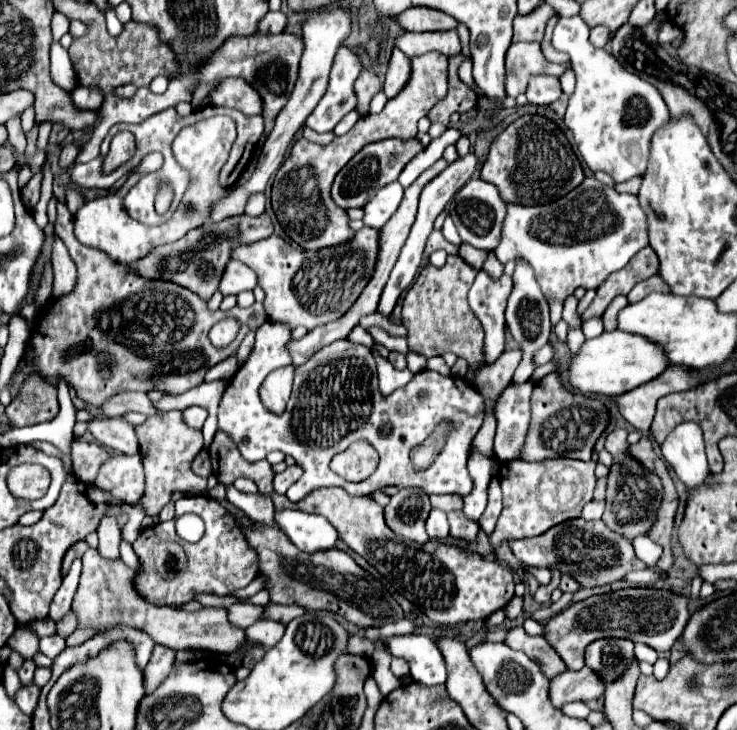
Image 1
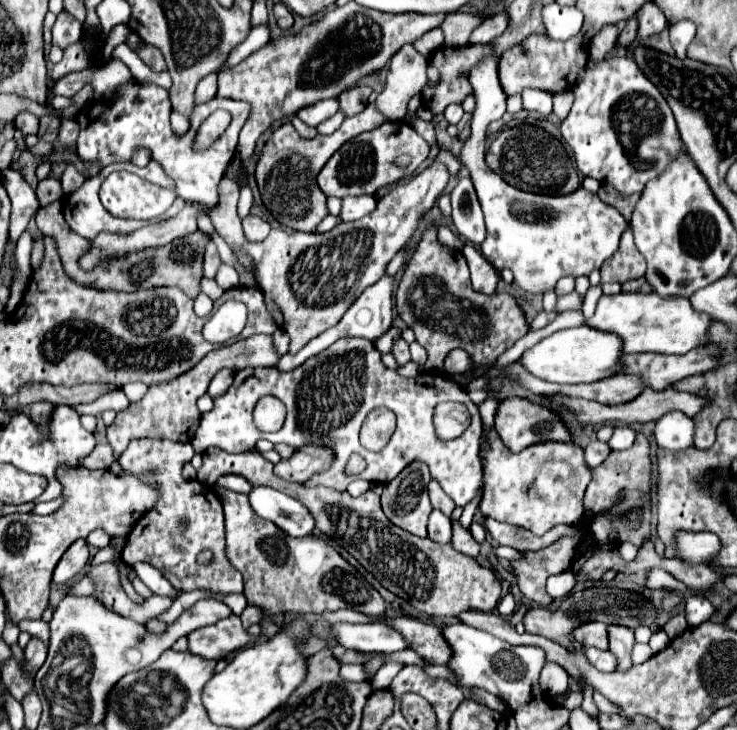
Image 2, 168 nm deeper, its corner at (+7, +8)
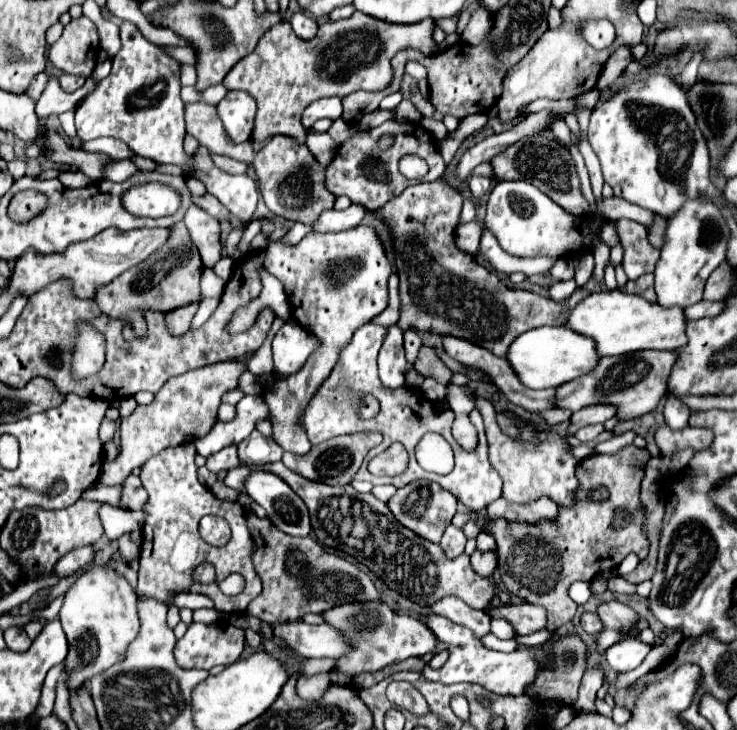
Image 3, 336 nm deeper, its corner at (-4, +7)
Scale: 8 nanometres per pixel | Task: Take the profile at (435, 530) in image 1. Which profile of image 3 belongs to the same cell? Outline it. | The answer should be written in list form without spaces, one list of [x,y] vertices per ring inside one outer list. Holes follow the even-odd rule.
[[[450,525],[450,527],[446,529],[442,541],[440,541],[440,547],[444,549],[446,557],[448,557],[448,559],[456,559],[456,557],[464,551],[464,545],[466,545],[466,535],[464,535],[464,531],[458,529],[458,527],[454,527],[454,525]]]

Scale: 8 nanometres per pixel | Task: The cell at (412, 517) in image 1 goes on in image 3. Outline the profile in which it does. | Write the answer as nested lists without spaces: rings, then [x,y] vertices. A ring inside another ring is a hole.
[[[432,481],[408,483],[406,487],[398,489],[394,497],[388,501],[388,507],[394,513],[394,517],[398,519],[398,523],[402,523],[404,527],[412,529],[416,535],[432,543],[440,543],[446,527],[450,525],[456,513],[456,505],[458,505],[458,499],[450,491],[444,491],[438,483],[432,483]]]

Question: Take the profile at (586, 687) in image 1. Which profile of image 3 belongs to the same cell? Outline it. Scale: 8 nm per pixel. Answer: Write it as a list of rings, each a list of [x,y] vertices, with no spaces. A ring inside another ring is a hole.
[[[624,639],[624,641],[608,647],[606,663],[620,673],[632,671],[644,661],[644,657],[648,655],[650,649],[652,649],[652,645],[642,643],[640,639]]]

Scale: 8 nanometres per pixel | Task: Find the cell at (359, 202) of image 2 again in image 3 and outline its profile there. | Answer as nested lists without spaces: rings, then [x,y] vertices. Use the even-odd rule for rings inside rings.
[[[350,205],[344,211],[328,209],[328,211],[320,213],[320,219],[316,219],[316,223],[312,223],[312,231],[316,231],[316,233],[346,231],[346,229],[356,227],[364,215],[366,215],[366,209],[362,205]]]

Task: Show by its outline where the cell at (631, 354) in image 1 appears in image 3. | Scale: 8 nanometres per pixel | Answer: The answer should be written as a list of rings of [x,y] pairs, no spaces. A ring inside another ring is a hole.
[[[538,327],[516,337],[508,347],[506,359],[526,387],[548,389],[592,371],[598,361],[598,353],[592,339],[586,339],[584,335],[578,335],[566,327]]]

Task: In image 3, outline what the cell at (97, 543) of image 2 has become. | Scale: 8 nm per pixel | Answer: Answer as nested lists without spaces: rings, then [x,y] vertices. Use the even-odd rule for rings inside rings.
[[[102,503],[100,509],[98,509],[98,517],[102,521],[102,527],[104,527],[104,533],[110,537],[110,539],[118,539],[122,533],[128,533],[128,531],[140,531],[142,529],[142,511],[136,513],[136,511],[122,511],[122,509],[116,509],[108,503]]]

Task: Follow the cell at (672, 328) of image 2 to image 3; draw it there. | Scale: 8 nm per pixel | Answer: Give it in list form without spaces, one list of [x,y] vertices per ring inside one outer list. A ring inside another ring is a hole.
[[[600,291],[592,293],[578,303],[568,313],[564,327],[594,339],[600,355],[624,355],[642,349],[666,349],[674,351],[686,345],[686,315],[680,307],[660,307],[658,303],[648,303],[638,295],[628,295],[624,291]]]

